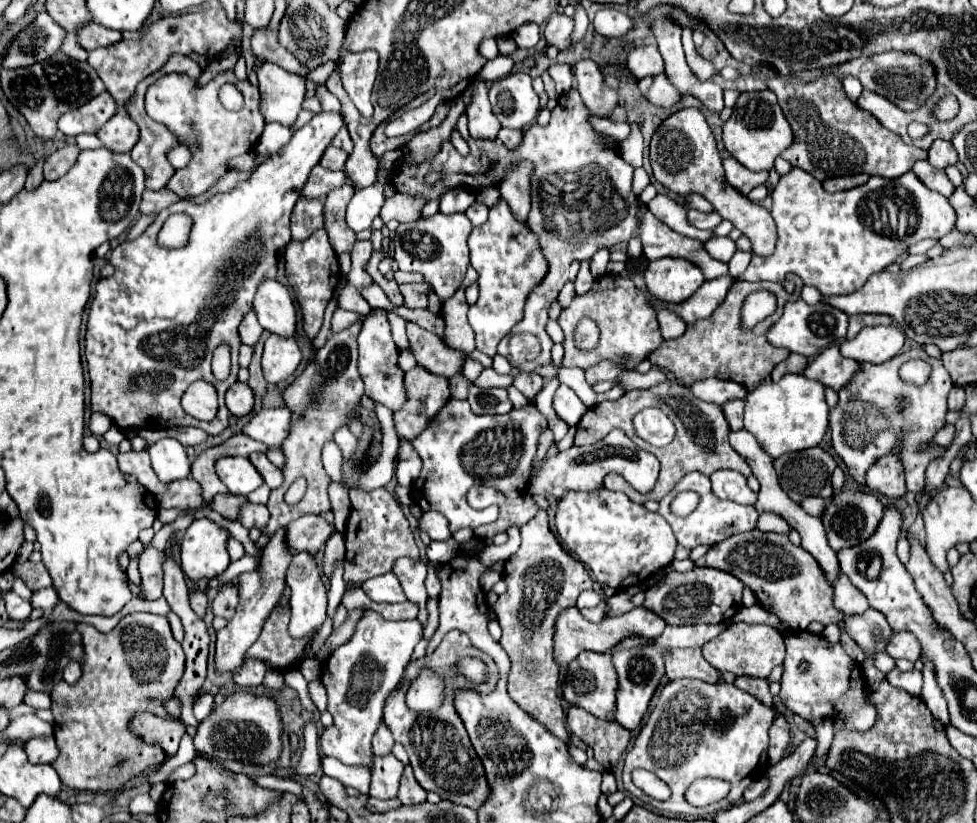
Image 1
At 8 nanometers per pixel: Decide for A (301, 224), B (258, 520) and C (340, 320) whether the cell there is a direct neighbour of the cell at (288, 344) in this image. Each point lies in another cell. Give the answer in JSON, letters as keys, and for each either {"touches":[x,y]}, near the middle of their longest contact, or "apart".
{"A":"apart","B":"apart","C":"apart"}

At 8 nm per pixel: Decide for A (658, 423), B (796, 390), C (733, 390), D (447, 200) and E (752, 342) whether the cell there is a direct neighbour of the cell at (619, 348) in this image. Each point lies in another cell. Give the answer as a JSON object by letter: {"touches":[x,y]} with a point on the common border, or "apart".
{"A":"apart","B":"apart","C":"apart","D":"apart","E":{"touches":[655,350]}}

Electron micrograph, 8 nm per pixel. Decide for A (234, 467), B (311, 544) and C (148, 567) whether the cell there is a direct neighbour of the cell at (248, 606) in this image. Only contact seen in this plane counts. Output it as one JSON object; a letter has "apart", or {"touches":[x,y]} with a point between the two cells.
{"A":"apart","B":{"touches":[285,542]},"C":"apart"}

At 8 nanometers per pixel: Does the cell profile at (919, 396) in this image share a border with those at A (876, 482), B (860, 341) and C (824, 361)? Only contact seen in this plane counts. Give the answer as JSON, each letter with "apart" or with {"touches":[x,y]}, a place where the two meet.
{"A":{"touches":[900,463]},"B":{"touches":[883,361]},"C":{"touches":[850,379]}}

